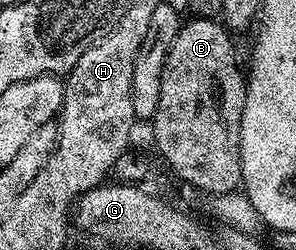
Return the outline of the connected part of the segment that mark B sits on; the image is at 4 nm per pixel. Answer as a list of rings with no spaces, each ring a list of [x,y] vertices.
[[[198,16],[184,21],[177,32],[177,40],[165,56],[165,68],[161,72],[161,96],[157,100],[155,146],[159,154],[171,165],[171,170],[183,182],[204,190],[207,196],[233,194],[242,187],[243,165],[241,164],[241,112],[245,108],[247,79],[239,71],[235,59],[235,46],[231,43],[232,31],[214,18]]]

